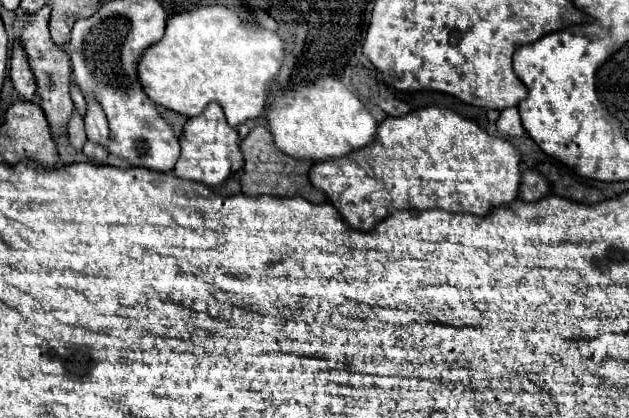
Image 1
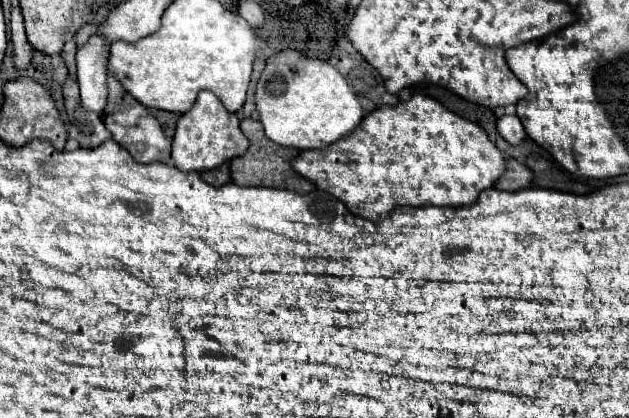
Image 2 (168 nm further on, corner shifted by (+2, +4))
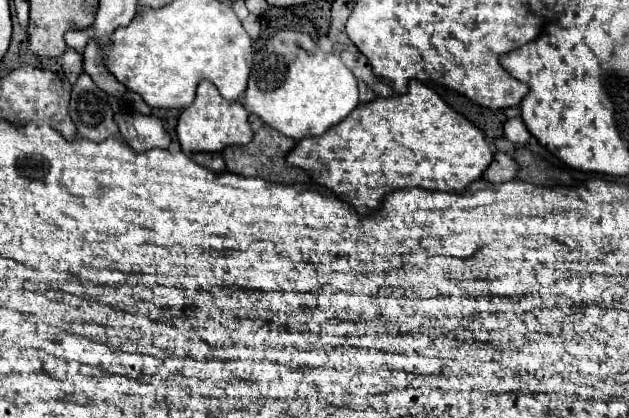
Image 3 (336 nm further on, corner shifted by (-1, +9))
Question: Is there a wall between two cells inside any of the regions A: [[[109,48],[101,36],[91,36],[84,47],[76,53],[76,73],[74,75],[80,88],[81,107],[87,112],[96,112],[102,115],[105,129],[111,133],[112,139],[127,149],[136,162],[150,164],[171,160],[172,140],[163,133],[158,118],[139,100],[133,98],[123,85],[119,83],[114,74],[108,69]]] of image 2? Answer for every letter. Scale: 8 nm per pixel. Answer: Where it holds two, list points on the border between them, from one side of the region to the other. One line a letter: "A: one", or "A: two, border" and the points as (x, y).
A: two, border (109, 70), (106, 73), (107, 97), (102, 114)

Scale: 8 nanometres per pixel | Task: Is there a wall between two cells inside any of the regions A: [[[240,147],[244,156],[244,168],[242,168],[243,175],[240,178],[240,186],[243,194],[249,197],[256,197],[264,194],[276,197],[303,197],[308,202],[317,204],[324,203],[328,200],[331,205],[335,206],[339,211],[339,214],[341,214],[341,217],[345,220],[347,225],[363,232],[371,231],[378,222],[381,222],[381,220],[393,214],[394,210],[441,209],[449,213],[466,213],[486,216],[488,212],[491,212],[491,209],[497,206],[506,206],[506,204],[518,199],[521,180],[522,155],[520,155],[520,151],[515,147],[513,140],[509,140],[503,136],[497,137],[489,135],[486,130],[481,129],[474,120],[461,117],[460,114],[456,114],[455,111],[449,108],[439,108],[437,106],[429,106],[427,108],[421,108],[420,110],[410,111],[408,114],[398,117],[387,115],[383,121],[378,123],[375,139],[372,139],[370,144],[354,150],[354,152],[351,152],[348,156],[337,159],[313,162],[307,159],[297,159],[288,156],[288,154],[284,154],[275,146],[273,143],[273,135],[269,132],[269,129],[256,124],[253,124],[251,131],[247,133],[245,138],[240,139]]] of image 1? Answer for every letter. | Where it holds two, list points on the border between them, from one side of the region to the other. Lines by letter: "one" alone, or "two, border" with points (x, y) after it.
A: two, border (314, 162), (307, 171), (308, 179), (327, 199)

